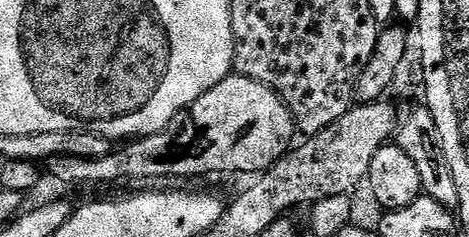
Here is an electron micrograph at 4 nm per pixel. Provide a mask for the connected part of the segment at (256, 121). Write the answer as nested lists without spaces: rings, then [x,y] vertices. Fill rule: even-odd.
[[[231,74],[216,82],[188,109],[188,117],[194,123],[194,133],[185,144],[167,130],[131,139],[115,147],[100,158],[78,158],[76,156],[53,156],[48,161],[50,172],[62,184],[112,184],[120,180],[166,180],[169,176],[179,176],[186,180],[189,176],[214,176],[217,172],[267,172],[281,156],[290,151],[294,140],[296,118],[288,105],[264,82],[256,82],[247,76]]]

